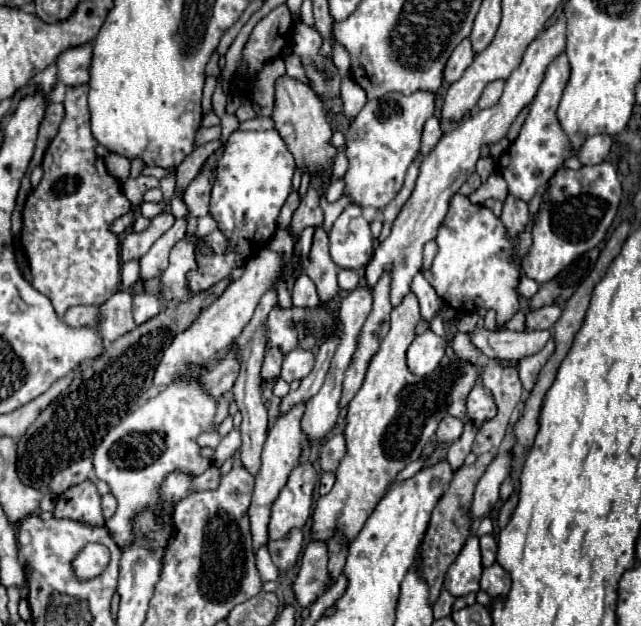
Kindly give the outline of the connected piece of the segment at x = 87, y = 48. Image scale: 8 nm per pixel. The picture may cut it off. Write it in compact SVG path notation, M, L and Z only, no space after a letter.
M92 43L78 45L72 49L66 49L58 57L58 79L64 85L84 85L90 81L90 63L92 63Z

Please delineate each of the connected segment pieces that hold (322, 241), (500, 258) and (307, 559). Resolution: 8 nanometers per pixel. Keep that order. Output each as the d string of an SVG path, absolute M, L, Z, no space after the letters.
M318 227L314 233L312 251L308 255L308 261L304 263L304 273L308 273L308 277L314 281L322 303L330 301L338 293L338 283L336 283L338 267L330 259L328 233L322 227Z
M454 193L434 241L438 243L438 253L430 269L422 269L420 273L428 279L442 301L458 301L468 311L496 309L498 321L504 323L518 311L518 295L532 297L538 291L538 283L520 275L520 263L510 259L512 251L520 257L528 253L532 243L530 225L518 241L510 241L506 239L506 227L488 207L472 205L468 197Z
M310 541L304 555L300 573L292 585L294 599L300 607L312 605L318 595L328 589L328 569L326 569L326 545L320 541Z

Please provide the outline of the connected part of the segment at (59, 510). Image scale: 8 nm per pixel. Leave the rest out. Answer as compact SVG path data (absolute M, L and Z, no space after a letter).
M90 479L78 485L72 485L62 495L56 497L52 517L82 521L90 526L105 526L106 521L104 521L102 507L100 507L98 487Z

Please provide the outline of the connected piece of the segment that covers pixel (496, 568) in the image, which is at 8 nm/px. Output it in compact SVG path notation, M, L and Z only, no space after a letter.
M498 563L490 565L484 569L482 579L480 579L480 589L486 591L494 601L498 597L506 597L508 589L510 589L510 575L506 569L502 569Z

